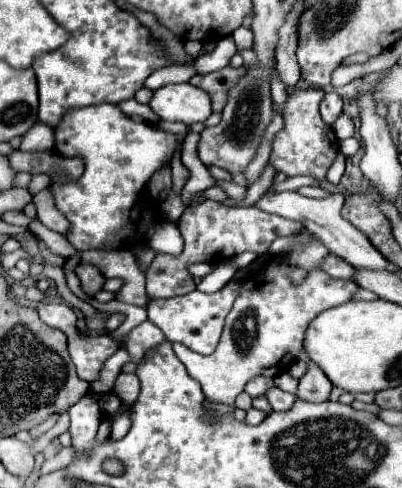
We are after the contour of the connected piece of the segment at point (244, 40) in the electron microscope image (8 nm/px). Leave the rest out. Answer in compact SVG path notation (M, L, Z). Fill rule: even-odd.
M240 26L238 30L234 30L232 32L232 36L234 36L234 40L236 40L236 48L238 50L252 50L252 44L254 44L254 34L252 34L252 30L250 28L246 28L246 26Z

